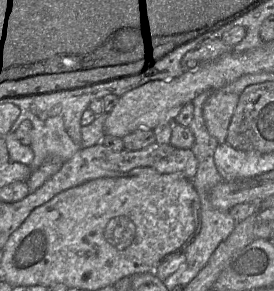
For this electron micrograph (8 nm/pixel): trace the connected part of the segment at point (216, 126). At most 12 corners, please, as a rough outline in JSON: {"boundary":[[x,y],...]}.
{"boundary":[[210,92],[205,126],[219,144],[227,138],[239,96]]}

